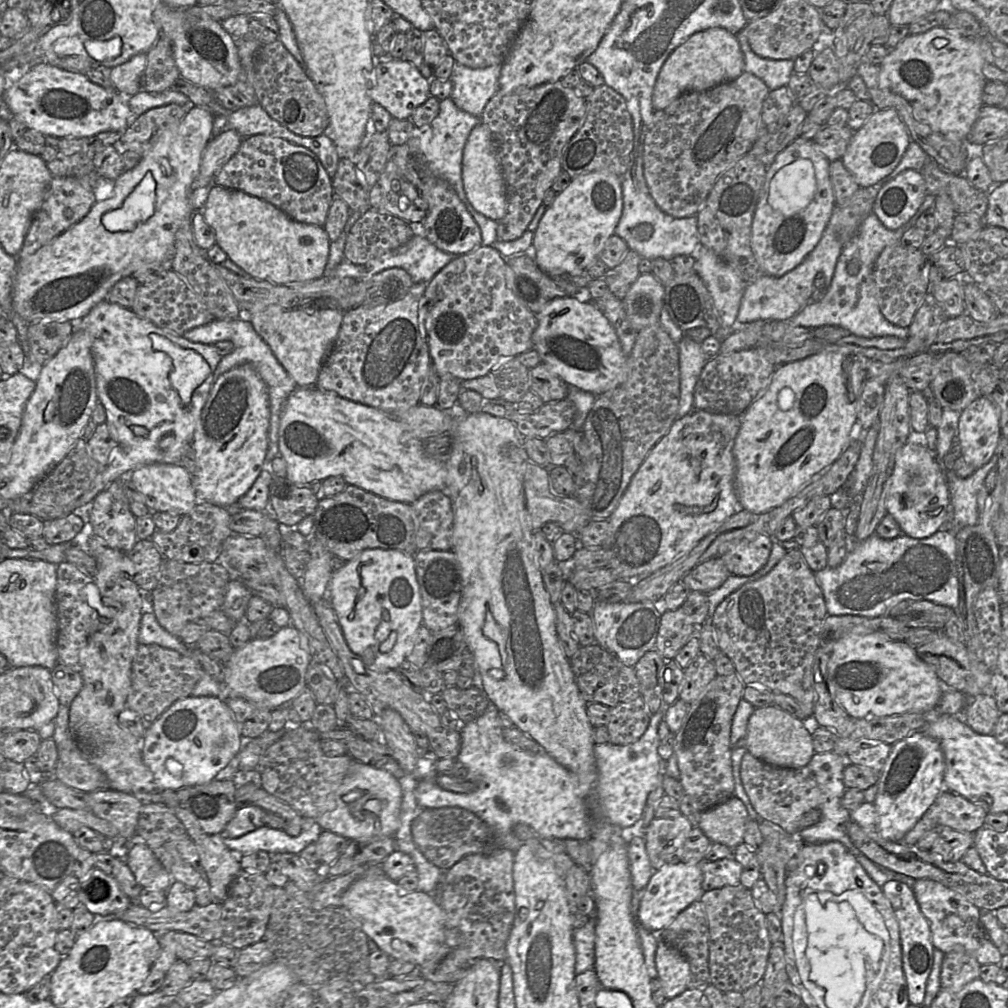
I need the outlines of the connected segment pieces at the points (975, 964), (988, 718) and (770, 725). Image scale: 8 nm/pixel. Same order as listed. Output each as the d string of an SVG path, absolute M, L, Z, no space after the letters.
M961 952L945 954L940 984L945 990L959 991L966 984L980 977L980 963L972 956Z
M979 695L965 709L965 722L976 733L991 735L999 715L1001 713L994 696Z
M775 705L755 708L748 720L745 739L746 749L750 754L781 768L805 767L815 754L812 727Z

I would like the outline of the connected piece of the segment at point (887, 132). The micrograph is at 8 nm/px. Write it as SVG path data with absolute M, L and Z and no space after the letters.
M875 109L864 125L854 132L841 160L860 187L872 186L896 168L910 141L907 127L896 109Z

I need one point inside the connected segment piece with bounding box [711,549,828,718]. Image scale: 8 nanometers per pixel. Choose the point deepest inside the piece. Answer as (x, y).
(770, 628)

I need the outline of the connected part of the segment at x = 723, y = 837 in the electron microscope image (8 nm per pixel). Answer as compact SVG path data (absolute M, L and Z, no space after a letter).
M736 796L701 813L699 825L712 843L735 849L743 843L746 824L750 820L745 804Z

